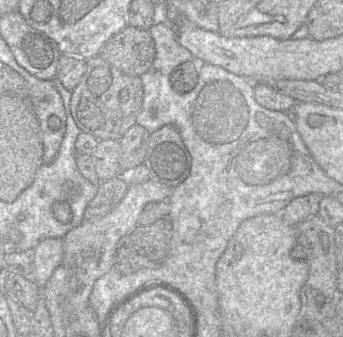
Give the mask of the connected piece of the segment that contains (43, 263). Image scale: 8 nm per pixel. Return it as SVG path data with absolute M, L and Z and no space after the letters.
M47 238L42 240L31 252L32 279L41 288L50 279L63 258L63 240Z

